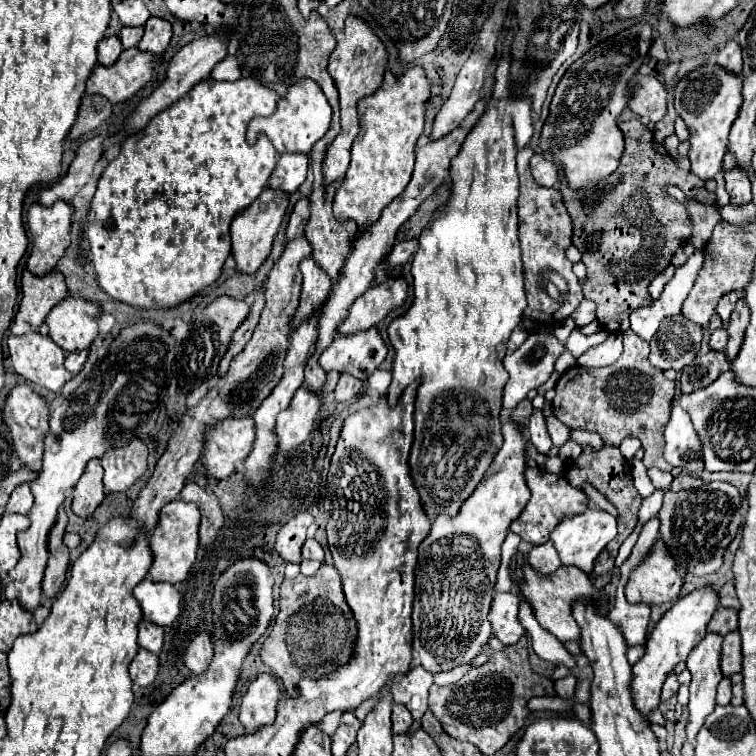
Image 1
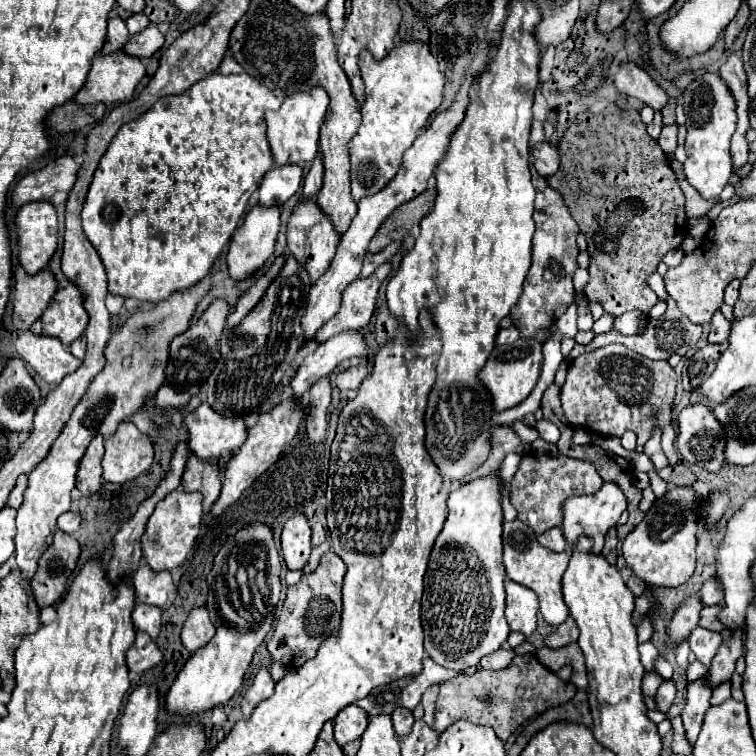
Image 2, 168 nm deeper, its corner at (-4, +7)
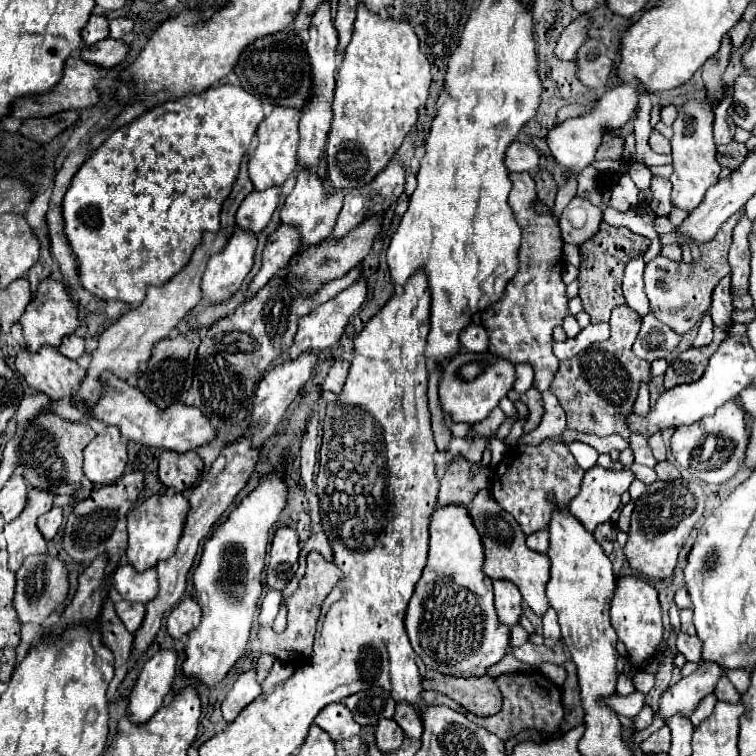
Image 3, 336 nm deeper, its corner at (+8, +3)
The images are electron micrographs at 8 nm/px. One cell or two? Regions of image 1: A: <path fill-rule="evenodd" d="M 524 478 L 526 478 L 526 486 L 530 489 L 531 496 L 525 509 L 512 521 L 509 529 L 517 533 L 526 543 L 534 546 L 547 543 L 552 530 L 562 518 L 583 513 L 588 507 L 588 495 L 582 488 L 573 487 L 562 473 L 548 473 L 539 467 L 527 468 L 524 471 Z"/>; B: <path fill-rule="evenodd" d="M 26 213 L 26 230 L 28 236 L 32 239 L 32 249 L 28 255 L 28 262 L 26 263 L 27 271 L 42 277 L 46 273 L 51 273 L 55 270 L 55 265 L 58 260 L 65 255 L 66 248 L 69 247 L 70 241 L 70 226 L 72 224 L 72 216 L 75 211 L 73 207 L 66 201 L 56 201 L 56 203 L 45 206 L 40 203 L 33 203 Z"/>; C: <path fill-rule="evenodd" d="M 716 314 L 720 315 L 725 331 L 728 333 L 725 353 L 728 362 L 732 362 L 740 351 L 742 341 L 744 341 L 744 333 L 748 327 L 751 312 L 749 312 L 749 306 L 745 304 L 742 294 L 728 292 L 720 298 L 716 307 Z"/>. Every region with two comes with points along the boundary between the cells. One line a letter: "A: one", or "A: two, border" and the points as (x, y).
A: one
B: one
C: two, border (740, 294), (729, 315), (726, 328)

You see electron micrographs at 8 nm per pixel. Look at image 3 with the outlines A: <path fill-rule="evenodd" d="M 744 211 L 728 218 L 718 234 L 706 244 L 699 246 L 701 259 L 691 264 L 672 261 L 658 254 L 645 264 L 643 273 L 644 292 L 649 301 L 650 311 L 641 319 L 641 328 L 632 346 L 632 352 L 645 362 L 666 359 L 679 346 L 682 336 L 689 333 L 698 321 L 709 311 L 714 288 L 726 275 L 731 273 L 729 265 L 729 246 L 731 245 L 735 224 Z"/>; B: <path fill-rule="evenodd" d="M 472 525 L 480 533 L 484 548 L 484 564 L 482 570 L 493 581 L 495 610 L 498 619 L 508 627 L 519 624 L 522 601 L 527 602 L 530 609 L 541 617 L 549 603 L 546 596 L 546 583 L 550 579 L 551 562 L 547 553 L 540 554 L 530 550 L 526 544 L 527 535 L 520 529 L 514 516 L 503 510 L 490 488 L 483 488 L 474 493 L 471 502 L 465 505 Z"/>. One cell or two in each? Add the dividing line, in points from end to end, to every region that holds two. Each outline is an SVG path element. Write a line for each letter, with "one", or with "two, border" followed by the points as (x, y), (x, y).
A: two, border (651, 312), (658, 320), (682, 335)
B: two, border (493, 581), (496, 578), (509, 579), (520, 592), (523, 600)

